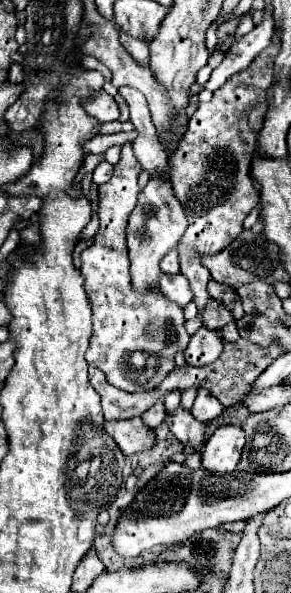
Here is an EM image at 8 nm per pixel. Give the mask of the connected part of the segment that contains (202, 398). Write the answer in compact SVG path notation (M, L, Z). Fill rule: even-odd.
M197 391L197 399L195 399L191 413L197 421L207 423L223 413L223 405L209 391Z

